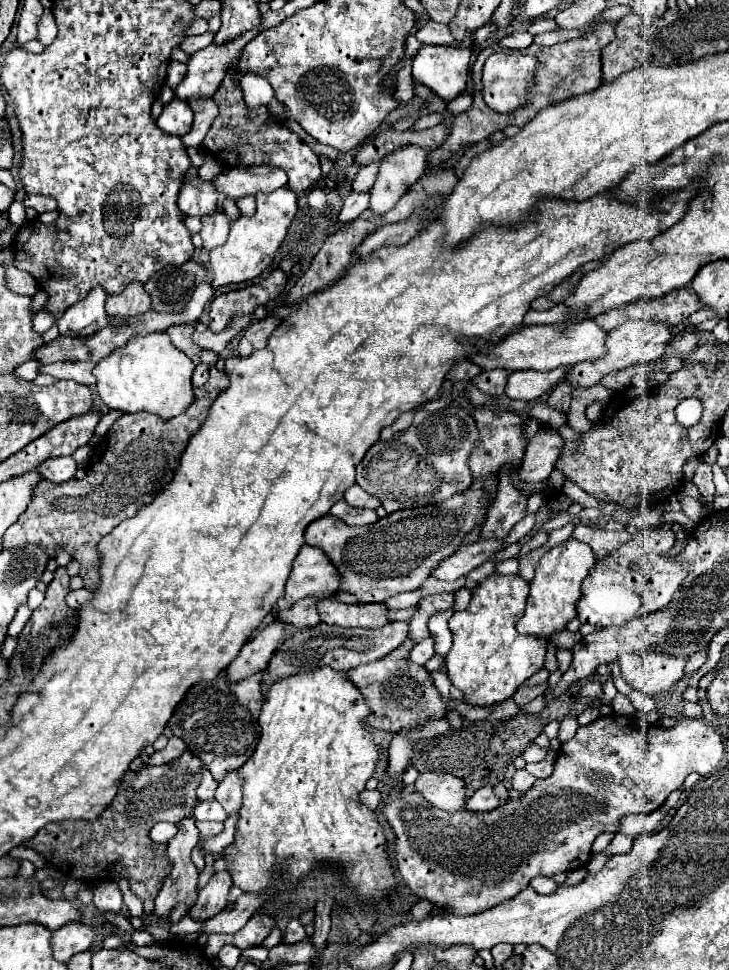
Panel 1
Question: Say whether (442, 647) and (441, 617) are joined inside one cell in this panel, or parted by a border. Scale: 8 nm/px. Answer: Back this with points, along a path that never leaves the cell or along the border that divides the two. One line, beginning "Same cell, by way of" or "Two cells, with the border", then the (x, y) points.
Same cell, by way of (442, 632)

